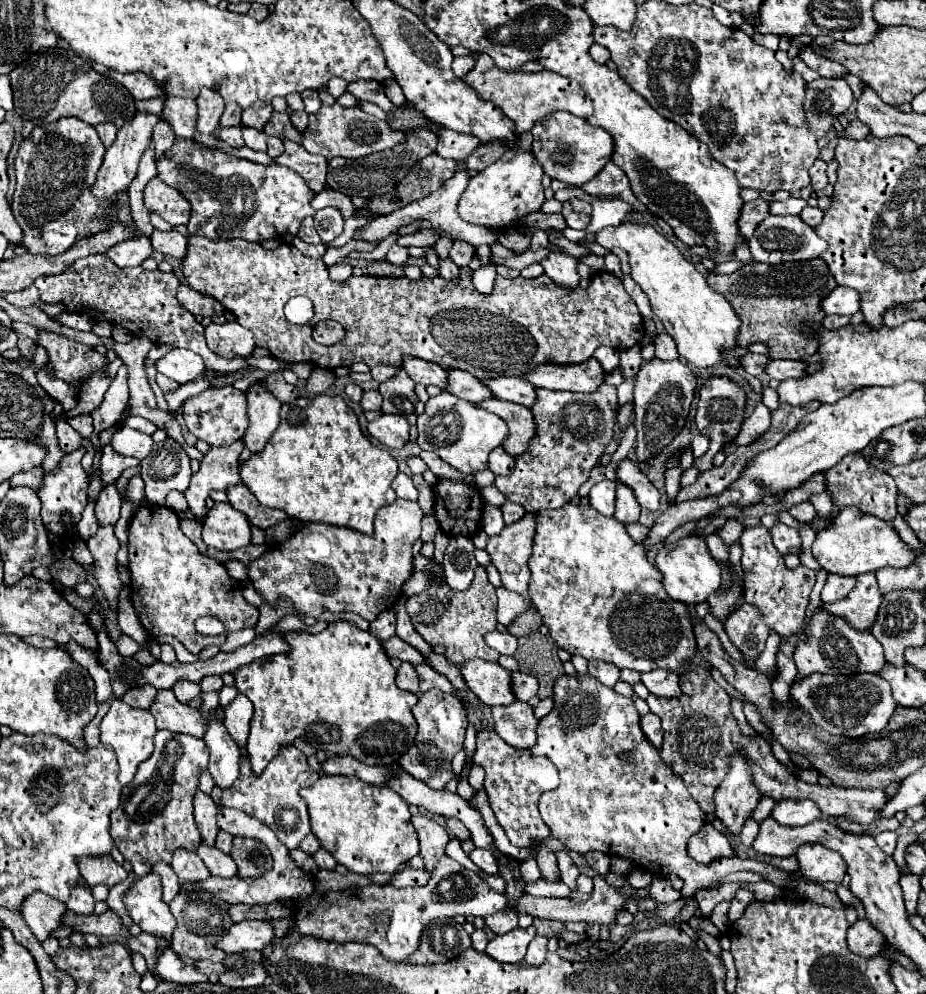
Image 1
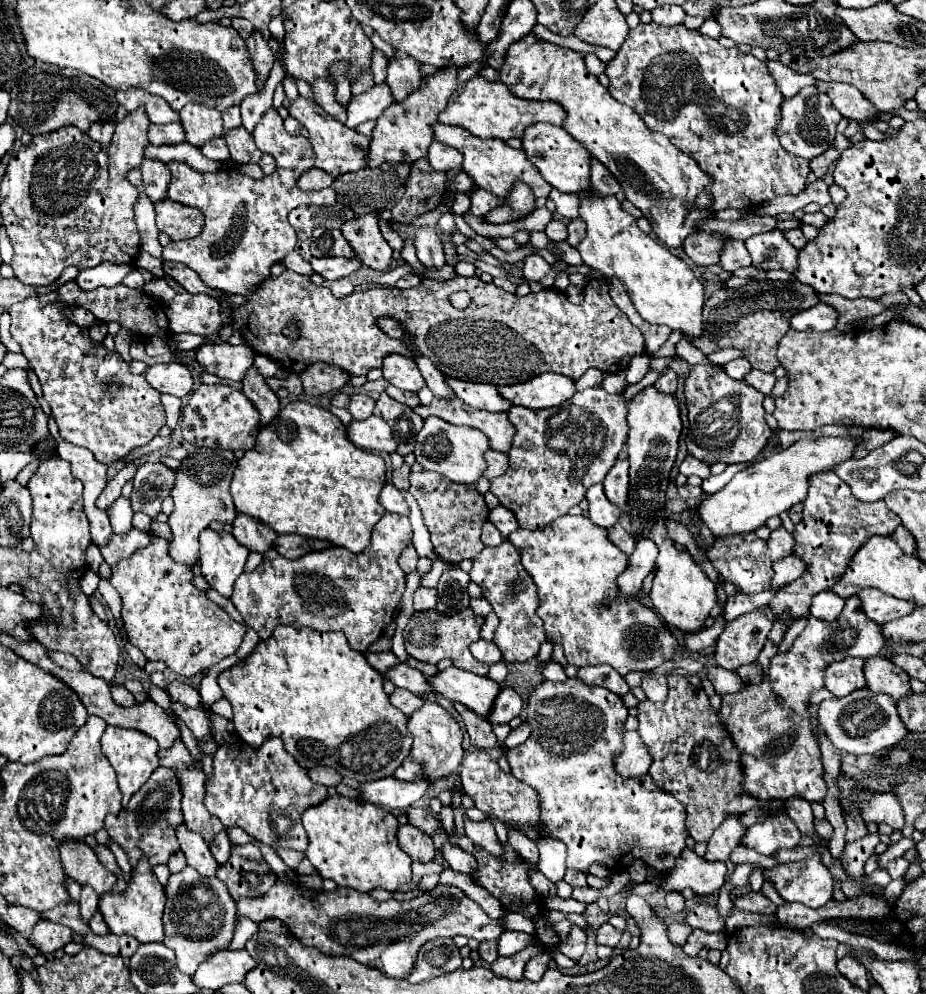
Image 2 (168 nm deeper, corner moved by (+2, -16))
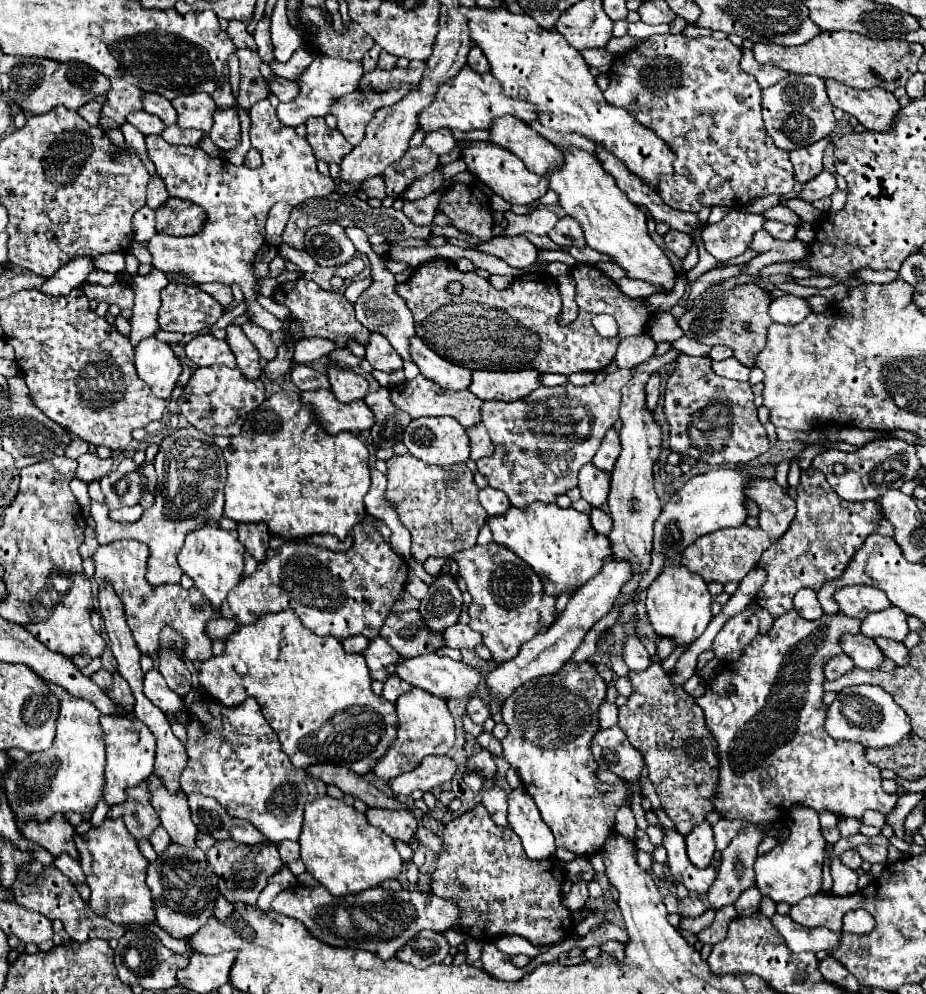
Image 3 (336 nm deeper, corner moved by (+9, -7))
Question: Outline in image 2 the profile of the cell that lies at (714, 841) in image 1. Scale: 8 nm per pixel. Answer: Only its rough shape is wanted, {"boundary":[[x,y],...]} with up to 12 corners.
{"boundary":[[685,848],[663,878],[666,893],[691,888],[707,896],[725,882],[723,862]]}

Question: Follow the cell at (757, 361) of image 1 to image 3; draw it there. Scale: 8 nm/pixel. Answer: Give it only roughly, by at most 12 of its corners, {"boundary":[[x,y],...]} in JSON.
{"boundary":[[714,345],[710,351],[712,361],[724,361],[734,351],[726,345]]}

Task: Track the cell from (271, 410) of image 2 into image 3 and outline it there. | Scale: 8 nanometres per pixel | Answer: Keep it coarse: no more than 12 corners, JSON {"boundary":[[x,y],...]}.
{"boundary":[[228,325],[226,341],[248,381],[260,379],[260,355],[242,327]]}

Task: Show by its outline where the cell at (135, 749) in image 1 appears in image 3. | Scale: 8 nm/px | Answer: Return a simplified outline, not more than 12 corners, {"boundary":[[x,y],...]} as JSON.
{"boundary":[[100,717],[108,805],[154,767],[156,741],[132,717]]}

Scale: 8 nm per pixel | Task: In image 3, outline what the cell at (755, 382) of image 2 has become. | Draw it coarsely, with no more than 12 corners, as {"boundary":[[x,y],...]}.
{"boundary":[[734,357],[712,361],[716,375],[748,381],[750,367]]}

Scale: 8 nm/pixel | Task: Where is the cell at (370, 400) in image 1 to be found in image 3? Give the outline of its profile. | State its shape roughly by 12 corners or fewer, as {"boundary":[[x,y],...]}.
{"boundary":[[330,367],[332,393],[342,403],[364,399],[368,381]]}

